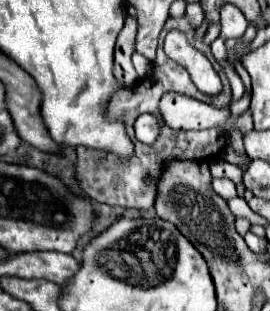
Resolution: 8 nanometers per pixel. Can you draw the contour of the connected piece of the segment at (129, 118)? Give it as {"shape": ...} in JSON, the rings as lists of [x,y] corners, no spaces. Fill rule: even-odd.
{"shape":[[[182,16],[182,18],[170,18],[170,20],[164,24],[164,30],[162,30],[162,34],[160,34],[160,42],[162,42],[162,38],[166,36],[166,32],[168,32],[168,30],[172,30],[172,28],[184,30],[190,44],[192,44],[192,46],[194,46],[197,50],[204,50],[204,54],[208,56],[214,70],[216,70],[217,74],[221,78],[223,85],[222,92],[220,92],[218,96],[204,96],[204,94],[200,94],[200,92],[198,92],[198,88],[192,84],[188,70],[186,70],[184,66],[180,66],[178,62],[174,62],[172,58],[168,58],[168,56],[166,56],[166,52],[164,52],[162,48],[158,48],[158,56],[156,56],[156,60],[154,60],[154,72],[152,72],[152,76],[150,76],[148,80],[140,80],[136,86],[132,86],[132,88],[128,88],[128,90],[120,90],[120,92],[116,92],[116,96],[112,98],[110,112],[112,112],[114,116],[116,116],[116,114],[122,114],[126,124],[134,124],[134,122],[136,122],[136,118],[138,118],[140,114],[146,114],[146,112],[150,112],[150,114],[160,112],[160,110],[158,110],[160,98],[162,98],[164,94],[168,94],[168,92],[176,92],[176,94],[182,94],[182,96],[190,96],[190,98],[196,98],[196,100],[202,100],[202,102],[212,102],[212,104],[216,104],[216,106],[224,106],[224,104],[228,104],[228,102],[231,101],[232,92],[229,81],[223,72],[221,65],[212,55],[210,45],[206,45],[203,42],[203,38],[194,40],[195,30],[190,25],[190,22],[186,20],[186,16]]]}

